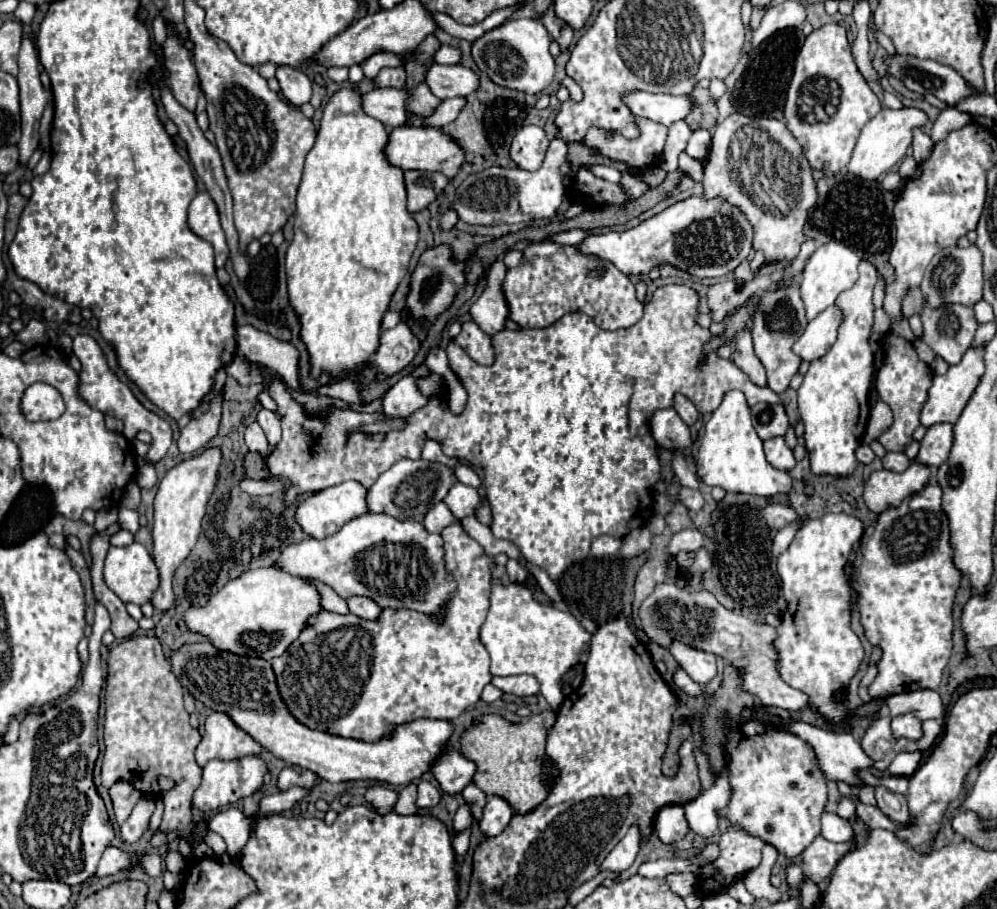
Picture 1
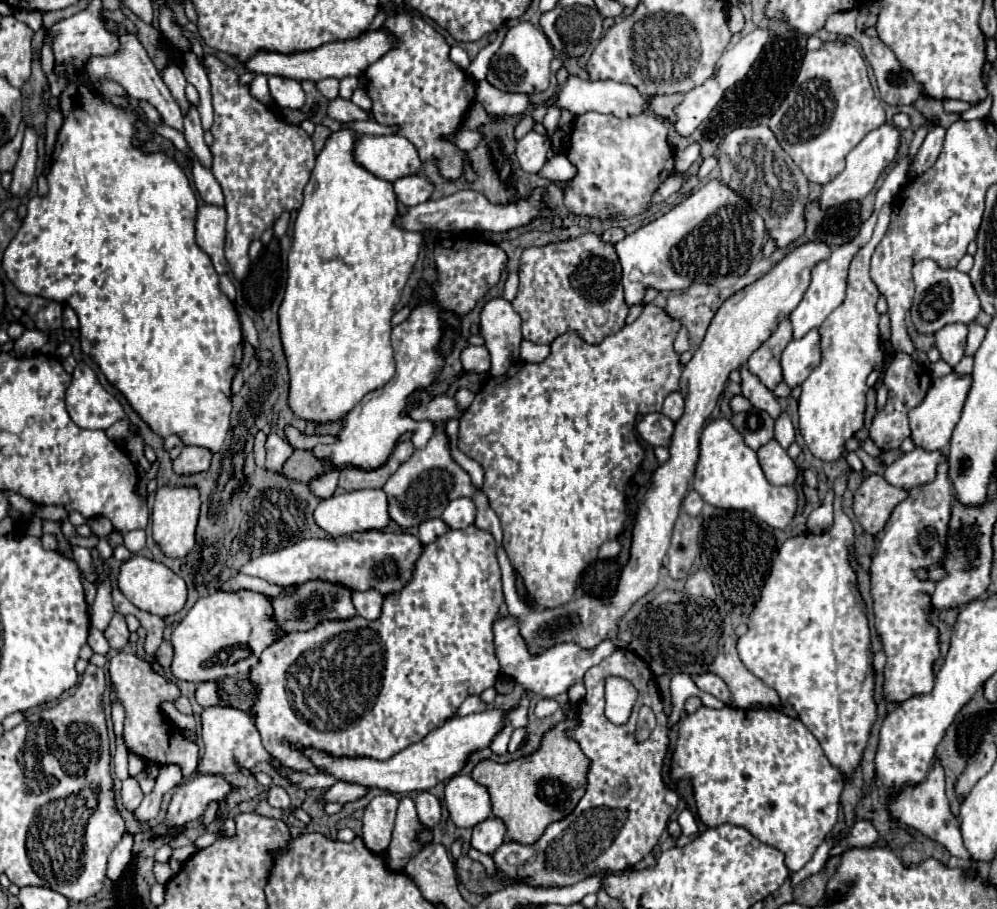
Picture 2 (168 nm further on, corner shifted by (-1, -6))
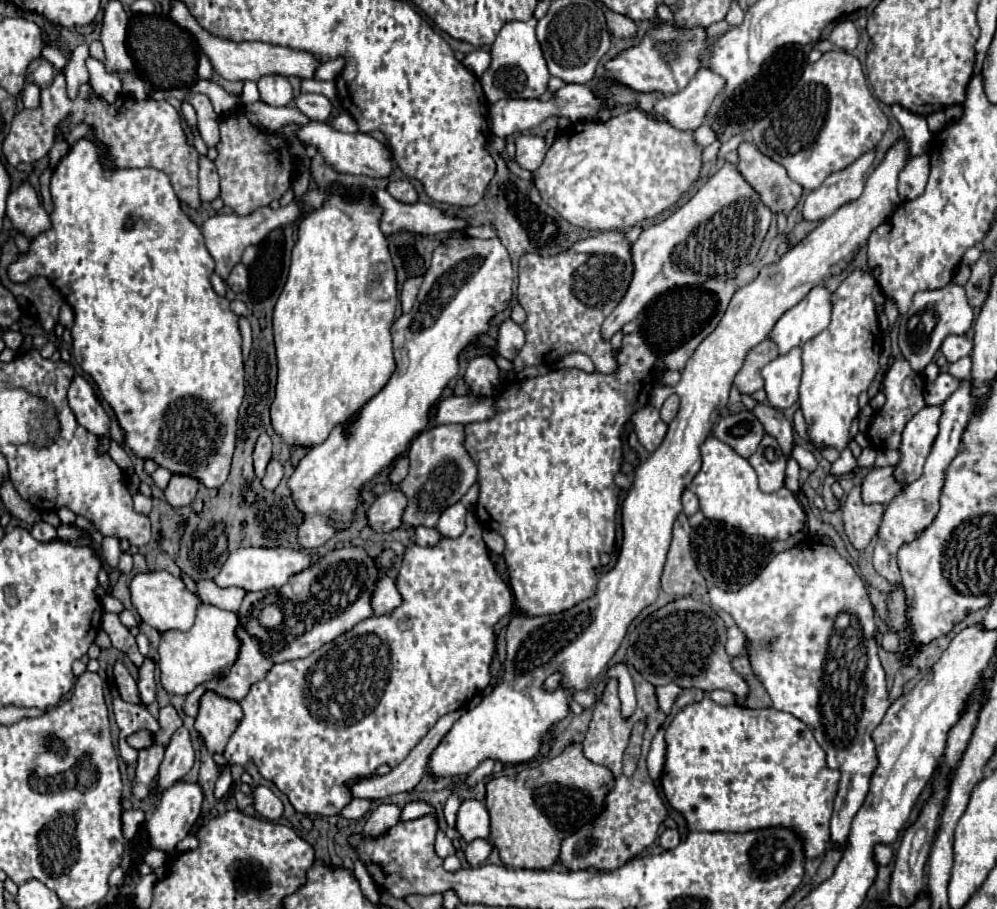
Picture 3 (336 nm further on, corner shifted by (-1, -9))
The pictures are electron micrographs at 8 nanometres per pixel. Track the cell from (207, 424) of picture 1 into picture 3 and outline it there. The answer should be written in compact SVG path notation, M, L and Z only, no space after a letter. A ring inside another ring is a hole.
M172 476L168 488L164 490L164 496L172 508L184 508L194 500L198 488L200 488L198 480L190 476Z

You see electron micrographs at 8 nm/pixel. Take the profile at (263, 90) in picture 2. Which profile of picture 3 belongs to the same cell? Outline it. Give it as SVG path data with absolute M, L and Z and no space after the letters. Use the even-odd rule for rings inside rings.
M244 82L244 90L242 90L242 102L250 104L250 102L256 102L260 96L258 96L258 86L256 82Z

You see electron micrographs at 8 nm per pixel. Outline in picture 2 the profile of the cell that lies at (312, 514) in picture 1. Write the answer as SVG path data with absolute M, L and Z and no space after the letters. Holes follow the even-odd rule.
M360 489L342 495L332 495L330 499L322 499L314 511L314 523L332 537L342 537L366 529L384 529L388 521L388 501L382 489Z

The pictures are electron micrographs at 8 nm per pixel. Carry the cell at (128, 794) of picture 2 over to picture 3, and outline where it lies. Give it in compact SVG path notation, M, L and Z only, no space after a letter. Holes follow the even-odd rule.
M152 744L150 748L144 748L138 752L138 768L136 768L136 782L132 788L132 794L136 800L146 798L148 794L148 784L156 776L160 764L164 758L164 748Z

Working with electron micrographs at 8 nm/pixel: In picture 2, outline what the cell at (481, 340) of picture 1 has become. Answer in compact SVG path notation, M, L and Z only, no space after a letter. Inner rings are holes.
M468 345L462 355L464 371L468 373L488 373L490 371L490 353L484 345Z

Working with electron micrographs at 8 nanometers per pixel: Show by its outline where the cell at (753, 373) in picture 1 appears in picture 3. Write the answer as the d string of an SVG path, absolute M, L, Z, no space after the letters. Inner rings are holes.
M758 404L754 410L754 416L760 420L766 434L778 440L784 456L790 458L790 452L794 448L794 430L792 430L792 424L784 418L784 414L780 410L774 410L772 406Z

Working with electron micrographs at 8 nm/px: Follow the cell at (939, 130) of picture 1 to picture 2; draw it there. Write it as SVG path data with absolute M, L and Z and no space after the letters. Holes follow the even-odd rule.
M940 125L930 127L930 131L928 131L928 135L926 135L926 139L924 139L924 143L922 143L916 159L914 159L914 163L912 163L912 173L914 175L922 175L938 159L944 135L946 135L944 127L940 127Z

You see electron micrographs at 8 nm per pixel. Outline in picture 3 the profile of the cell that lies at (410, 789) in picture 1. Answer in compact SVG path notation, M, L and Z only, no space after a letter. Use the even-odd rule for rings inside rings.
M410 802L410 804L406 804L406 808L402 810L402 818L404 818L404 820L416 820L416 818L422 818L422 816L426 816L426 814L436 816L436 810L432 808L430 804L426 804L426 802Z

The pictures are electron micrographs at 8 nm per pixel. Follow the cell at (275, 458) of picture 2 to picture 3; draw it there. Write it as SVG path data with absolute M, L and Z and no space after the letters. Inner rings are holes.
M272 460L272 462L268 464L268 468L266 468L266 476L262 478L262 486L264 486L266 490L274 490L274 488L280 484L282 476L284 476L282 464L276 462L276 460Z

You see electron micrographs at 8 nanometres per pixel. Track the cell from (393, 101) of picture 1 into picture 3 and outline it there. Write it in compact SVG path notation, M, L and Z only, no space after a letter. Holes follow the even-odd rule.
M300 94L294 98L294 106L308 118L312 120L320 120L326 122L330 112L332 112L332 104L328 98L320 96L320 94Z

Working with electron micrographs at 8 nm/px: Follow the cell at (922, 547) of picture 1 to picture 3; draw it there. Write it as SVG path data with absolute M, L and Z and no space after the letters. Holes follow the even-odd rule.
M962 380L960 386L956 388L956 392L942 404L942 416L940 416L940 432L932 444L932 450L926 458L924 464L924 472L922 476L908 484L890 504L886 504L884 508L884 516L882 516L882 524L878 530L878 544L874 548L874 568L880 576L884 576L886 580L900 584L900 572L898 572L898 564L896 564L896 552L902 544L914 540L918 536L918 532L922 532L936 516L938 508L940 508L940 490L944 484L944 472L950 464L950 460L954 460L954 456L960 452L960 438L962 432L970 420L974 412L974 396L972 396L972 384L970 380Z

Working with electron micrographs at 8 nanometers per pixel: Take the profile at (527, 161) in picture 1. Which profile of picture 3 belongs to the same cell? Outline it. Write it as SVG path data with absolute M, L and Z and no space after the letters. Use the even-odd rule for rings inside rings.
M520 134L516 138L516 162L520 168L534 172L546 156L546 140L536 134Z

